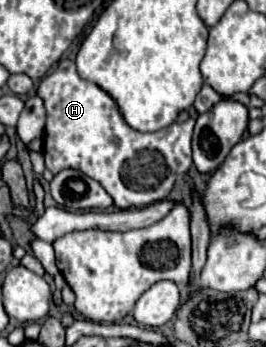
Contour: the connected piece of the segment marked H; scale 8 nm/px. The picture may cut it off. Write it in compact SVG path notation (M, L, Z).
M61 59L57 63L55 71L41 81L37 95L47 109L43 135L47 169L53 171L53 175L63 169L83 171L109 191L119 209L147 207L163 201L175 183L175 177L183 175L193 163L191 135L195 119L187 119L181 125L171 123L153 133L133 131L125 123L115 101L95 83L81 79L71 59Z

